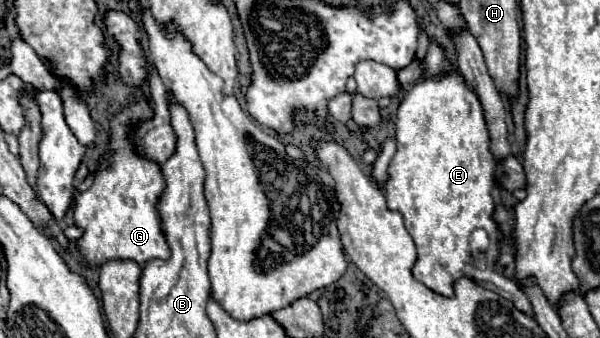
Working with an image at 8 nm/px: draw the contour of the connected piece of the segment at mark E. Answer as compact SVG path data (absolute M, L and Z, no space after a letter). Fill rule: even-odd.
M437 41L429 43L425 75L427 77L403 97L397 109L397 153L389 163L389 179L385 183L387 205L405 215L405 227L417 245L415 279L431 291L451 297L451 281L455 281L455 277L471 277L479 281L479 285L513 301L525 315L535 317L533 305L519 285L491 269L501 231L493 219L497 161L489 151L491 141L487 141L483 107ZM479 227L489 233L491 243L485 253L475 255L469 239Z

